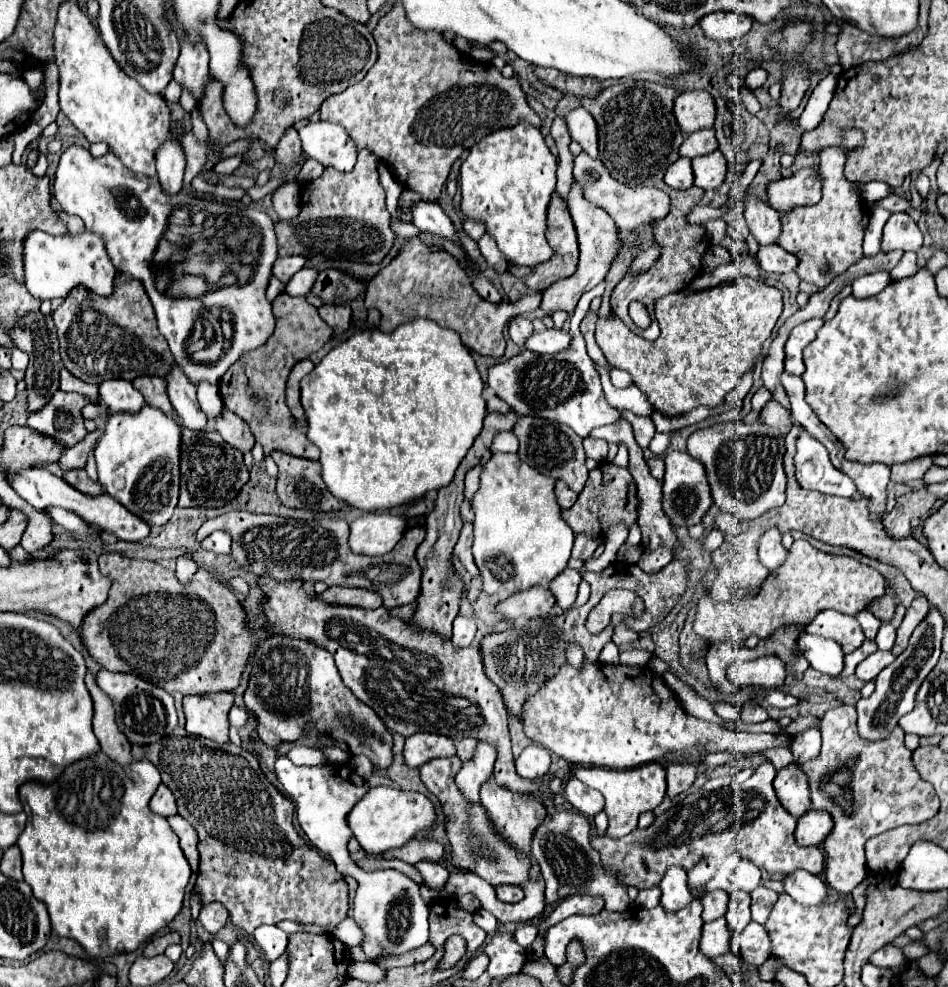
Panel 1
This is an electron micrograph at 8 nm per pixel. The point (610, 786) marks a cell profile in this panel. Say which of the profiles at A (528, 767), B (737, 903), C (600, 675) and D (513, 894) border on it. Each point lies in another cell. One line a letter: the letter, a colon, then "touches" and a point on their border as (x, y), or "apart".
A: apart
B: apart
C: touches (621, 769)
D: apart

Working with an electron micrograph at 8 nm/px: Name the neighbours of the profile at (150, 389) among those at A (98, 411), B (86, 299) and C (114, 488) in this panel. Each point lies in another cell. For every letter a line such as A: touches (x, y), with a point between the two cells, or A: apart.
A: apart
B: touches (149, 375)
C: touches (159, 409)

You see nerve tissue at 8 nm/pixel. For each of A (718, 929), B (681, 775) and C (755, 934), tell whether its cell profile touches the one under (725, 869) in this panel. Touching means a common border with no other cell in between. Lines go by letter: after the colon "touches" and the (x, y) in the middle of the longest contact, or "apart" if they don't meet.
A: apart
B: apart
C: apart

